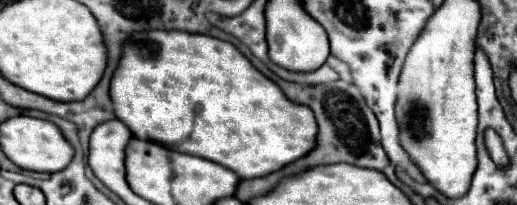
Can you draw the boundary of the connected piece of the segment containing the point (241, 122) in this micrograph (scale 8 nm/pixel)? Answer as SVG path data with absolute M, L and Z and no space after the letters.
M138 32L124 44L124 54L110 84L114 112L140 140L152 140L180 152L222 164L242 178L260 178L304 158L316 144L316 118L310 108L288 100L280 86L256 70L230 42L190 32Z

